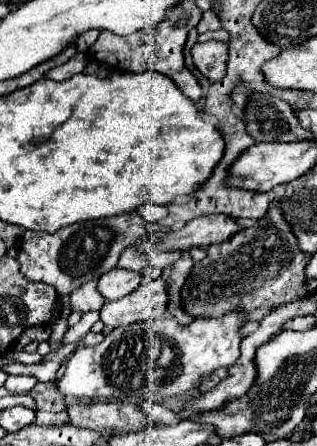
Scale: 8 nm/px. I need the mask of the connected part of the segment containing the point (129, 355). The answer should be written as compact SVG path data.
M230 312L222 318L196 318L190 324L180 324L176 318L138 322L130 326L114 328L100 344L86 346L84 336L90 332L86 324L86 314L82 320L68 328L64 334L66 342L74 342L76 350L68 358L68 366L64 376L58 380L58 392L62 396L72 396L80 400L108 400L108 402L128 402L128 404L144 404L146 400L162 400L170 396L182 396L190 390L196 390L204 378L208 378L216 368L230 368L234 360L240 356L240 328L248 322L246 312Z

